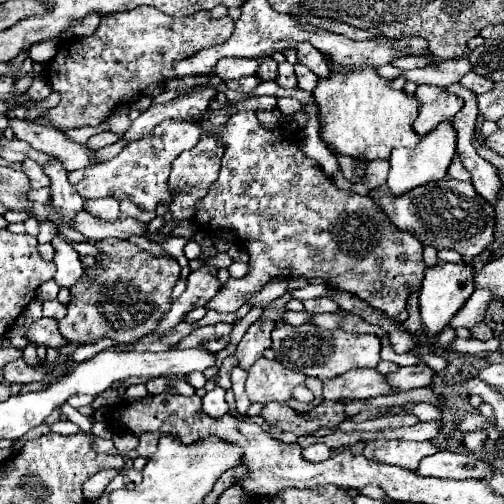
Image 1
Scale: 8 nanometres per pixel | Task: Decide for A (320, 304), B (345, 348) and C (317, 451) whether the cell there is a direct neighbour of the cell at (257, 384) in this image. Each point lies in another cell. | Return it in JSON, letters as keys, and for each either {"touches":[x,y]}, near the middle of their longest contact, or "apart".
{"A":"apart","B":{"touches":[289,368]},"C":"apart"}

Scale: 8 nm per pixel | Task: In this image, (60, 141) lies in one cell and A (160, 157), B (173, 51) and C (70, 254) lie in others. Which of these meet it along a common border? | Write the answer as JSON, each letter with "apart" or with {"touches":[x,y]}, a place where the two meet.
{"A":{"touches":[81,168]},"B":{"touches":[50,127]},"C":"apart"}

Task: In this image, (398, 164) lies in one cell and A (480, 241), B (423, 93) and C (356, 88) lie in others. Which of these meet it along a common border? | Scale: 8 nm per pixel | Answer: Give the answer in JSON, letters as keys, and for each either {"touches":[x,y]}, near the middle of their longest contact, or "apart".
{"A":{"touches":[413,188]},"B":{"touches":[435,127]},"C":{"touches":[404,147]}}

